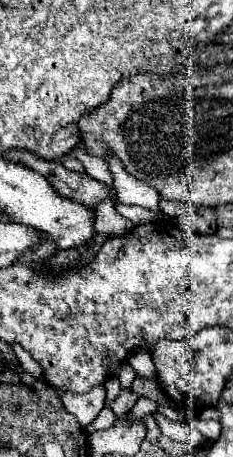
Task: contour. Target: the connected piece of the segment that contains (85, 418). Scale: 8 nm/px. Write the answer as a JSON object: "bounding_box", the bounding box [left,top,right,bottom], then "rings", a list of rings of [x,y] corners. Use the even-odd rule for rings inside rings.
{"bounding_box":[58,383,106,427],"rings":[[[104,383],[102,387],[96,387],[94,391],[86,391],[82,395],[70,395],[70,391],[58,391],[58,395],[62,395],[62,405],[80,421],[82,427],[92,423],[106,405]]]}

